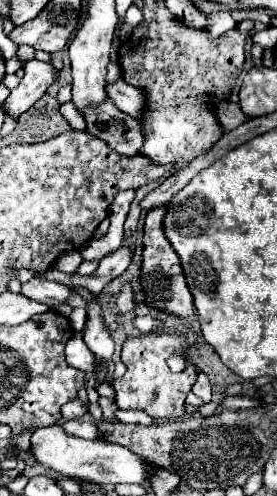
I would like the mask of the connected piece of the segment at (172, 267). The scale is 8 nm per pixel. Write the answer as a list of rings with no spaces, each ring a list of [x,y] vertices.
[[[161,204],[155,206],[147,212],[145,216],[145,234],[143,234],[143,260],[141,260],[141,276],[139,276],[139,284],[143,288],[145,294],[145,302],[151,308],[163,310],[171,316],[177,318],[189,318],[195,314],[195,306],[193,306],[193,294],[187,286],[187,278],[183,274],[181,268],[181,258],[177,256],[177,252],[173,250],[171,242],[165,236],[165,226],[163,226],[163,218],[167,212],[169,204]]]

